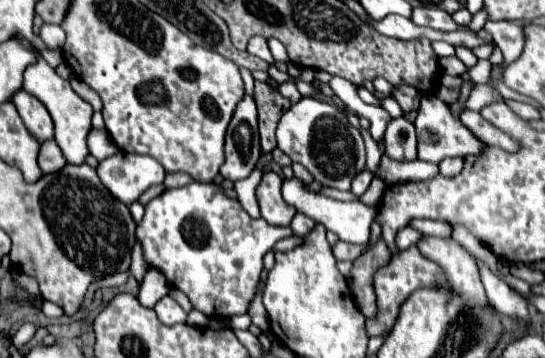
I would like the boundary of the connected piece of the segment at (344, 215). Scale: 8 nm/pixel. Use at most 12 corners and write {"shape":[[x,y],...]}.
{"shape":[[283,180],[283,200],[339,240],[367,246],[375,206],[337,202]]}

